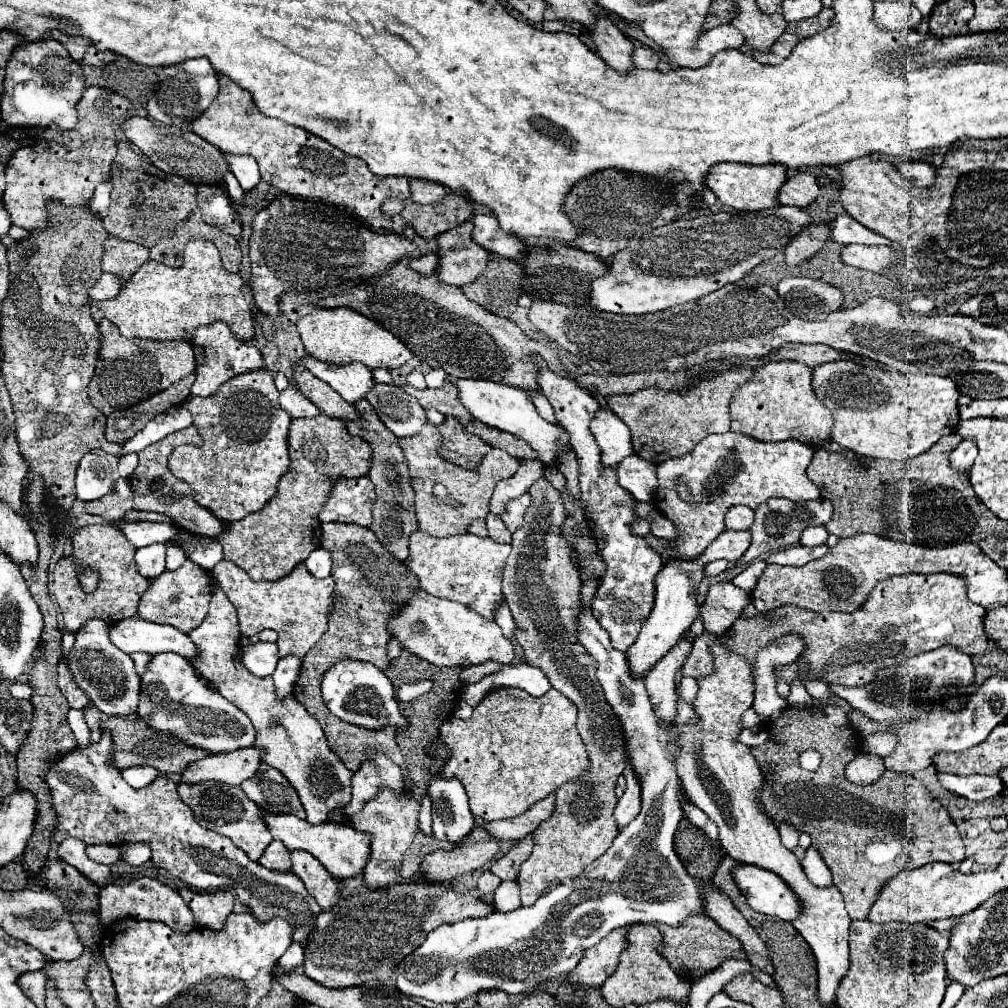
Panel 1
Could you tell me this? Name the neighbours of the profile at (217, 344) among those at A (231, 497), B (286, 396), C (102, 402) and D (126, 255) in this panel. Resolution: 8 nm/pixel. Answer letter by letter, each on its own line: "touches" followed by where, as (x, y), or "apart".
A: touches (225, 382)
B: apart
C: touches (194, 357)
D: apart

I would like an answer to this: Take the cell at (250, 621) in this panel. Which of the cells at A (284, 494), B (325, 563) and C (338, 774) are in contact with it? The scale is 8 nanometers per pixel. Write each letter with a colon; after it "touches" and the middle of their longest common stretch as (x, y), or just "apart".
A: touches (260, 580)
B: touches (312, 574)
C: touches (229, 600)

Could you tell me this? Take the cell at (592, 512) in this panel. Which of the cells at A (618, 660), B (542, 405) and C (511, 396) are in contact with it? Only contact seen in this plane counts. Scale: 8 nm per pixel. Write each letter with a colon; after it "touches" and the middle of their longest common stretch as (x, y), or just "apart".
A: touches (606, 631)
B: touches (552, 407)
C: touches (566, 433)

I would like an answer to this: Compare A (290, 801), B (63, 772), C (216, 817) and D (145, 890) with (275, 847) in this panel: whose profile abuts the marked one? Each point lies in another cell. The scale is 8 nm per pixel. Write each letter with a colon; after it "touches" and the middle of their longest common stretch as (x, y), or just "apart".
A: apart
B: touches (272, 869)
C: touches (264, 850)
D: apart

